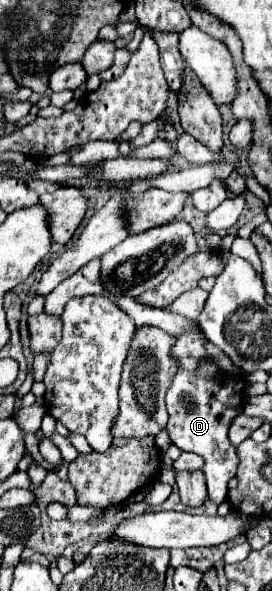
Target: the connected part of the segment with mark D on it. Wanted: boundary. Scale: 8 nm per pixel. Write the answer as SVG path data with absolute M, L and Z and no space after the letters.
M201 334L177 336L177 342L173 344L173 356L179 358L181 368L179 368L177 376L173 378L173 382L167 390L167 398L165 398L167 412L169 412L169 422L167 422L169 438L181 450L203 456L203 460L205 460L203 474L207 480L209 500L215 504L223 504L227 500L227 484L235 476L235 470L239 464L235 446L231 446L231 442L227 438L227 428L229 428L231 420L241 412L243 388L245 388L243 378L227 376L225 382L221 382L221 384L215 380L199 378L198 362L207 356Z

